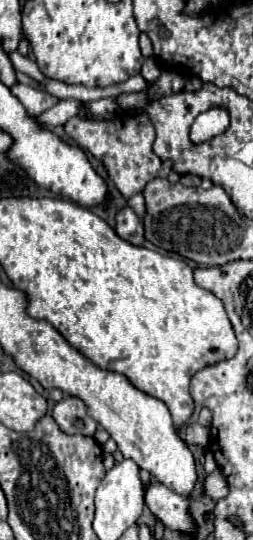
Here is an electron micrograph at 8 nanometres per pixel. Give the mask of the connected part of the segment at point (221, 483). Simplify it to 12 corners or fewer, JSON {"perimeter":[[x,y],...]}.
{"perimeter":[[214,470],[206,482],[204,492],[212,500],[228,494],[228,482],[220,470]]}

